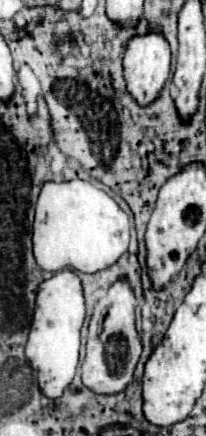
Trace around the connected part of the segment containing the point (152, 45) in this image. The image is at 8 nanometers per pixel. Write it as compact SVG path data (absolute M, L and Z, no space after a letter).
M153 31L143 37L133 37L129 41L125 57L123 57L123 75L127 81L127 91L133 95L133 99L139 105L147 107L159 97L165 81L169 79L169 61L171 61L169 43L161 33Z

